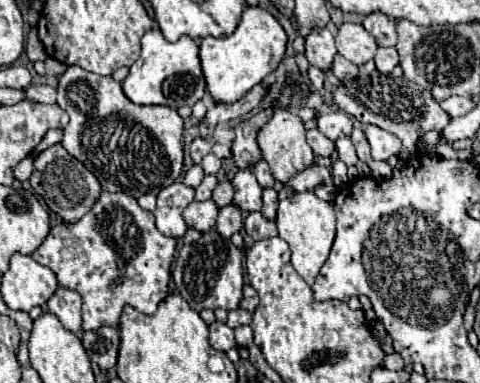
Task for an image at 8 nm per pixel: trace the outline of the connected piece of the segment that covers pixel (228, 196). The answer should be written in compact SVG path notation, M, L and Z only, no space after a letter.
M224 181L224 183L218 183L218 187L214 189L212 201L214 201L218 207L224 207L224 205L230 205L230 203L232 203L232 195L234 195L234 189L232 189L230 181Z

